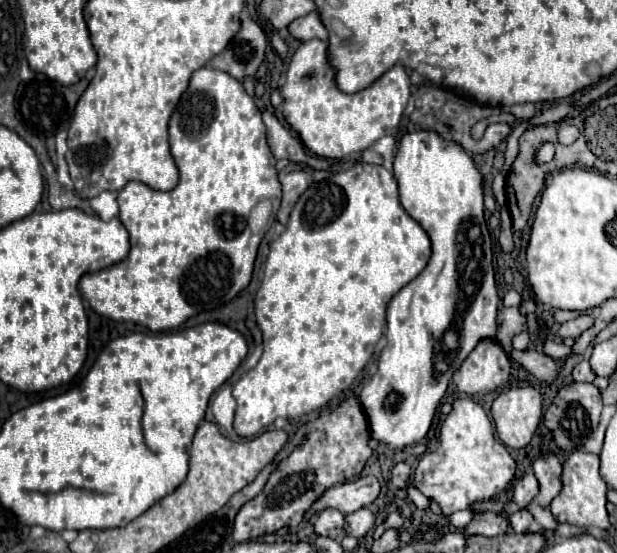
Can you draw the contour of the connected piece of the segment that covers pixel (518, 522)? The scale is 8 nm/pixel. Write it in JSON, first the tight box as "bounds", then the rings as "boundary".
{"bounds":[509,509,533,533],"boundary":[[[519,509],[517,513],[513,513],[509,517],[509,523],[515,533],[525,533],[529,529],[529,525],[533,523],[533,515],[527,509]]]}

